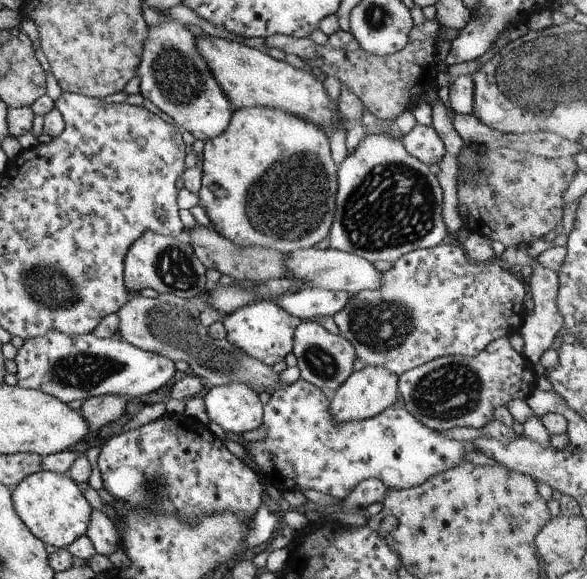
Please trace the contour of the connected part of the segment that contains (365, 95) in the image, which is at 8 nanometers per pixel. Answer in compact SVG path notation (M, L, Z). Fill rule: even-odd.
M423 19L419 26L413 25L409 31L407 44L399 52L389 56L375 56L361 48L350 51L337 50L327 44L317 45L309 37L271 35L264 38L262 45L277 48L285 54L293 54L309 66L309 70L319 70L325 76L335 78L340 86L344 86L361 100L363 106L378 119L378 122L394 121L401 112L411 109L424 93L433 88L437 70L435 41L439 27L436 20Z

